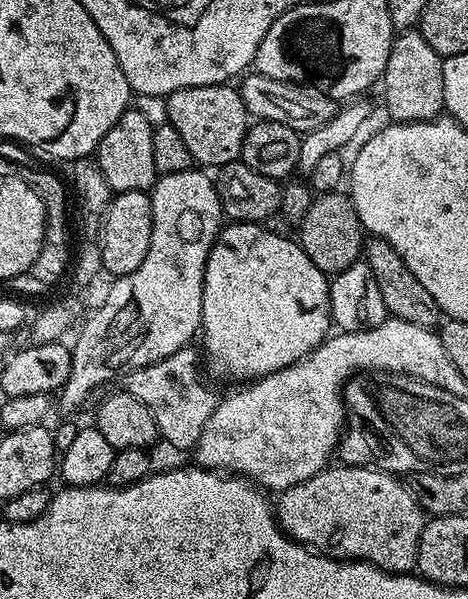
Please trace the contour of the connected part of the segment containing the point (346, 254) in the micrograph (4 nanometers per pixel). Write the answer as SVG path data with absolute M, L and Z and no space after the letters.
M344 191L323 192L314 195L307 218L299 225L301 249L319 266L319 270L332 278L358 263L363 256L363 229L353 201Z

